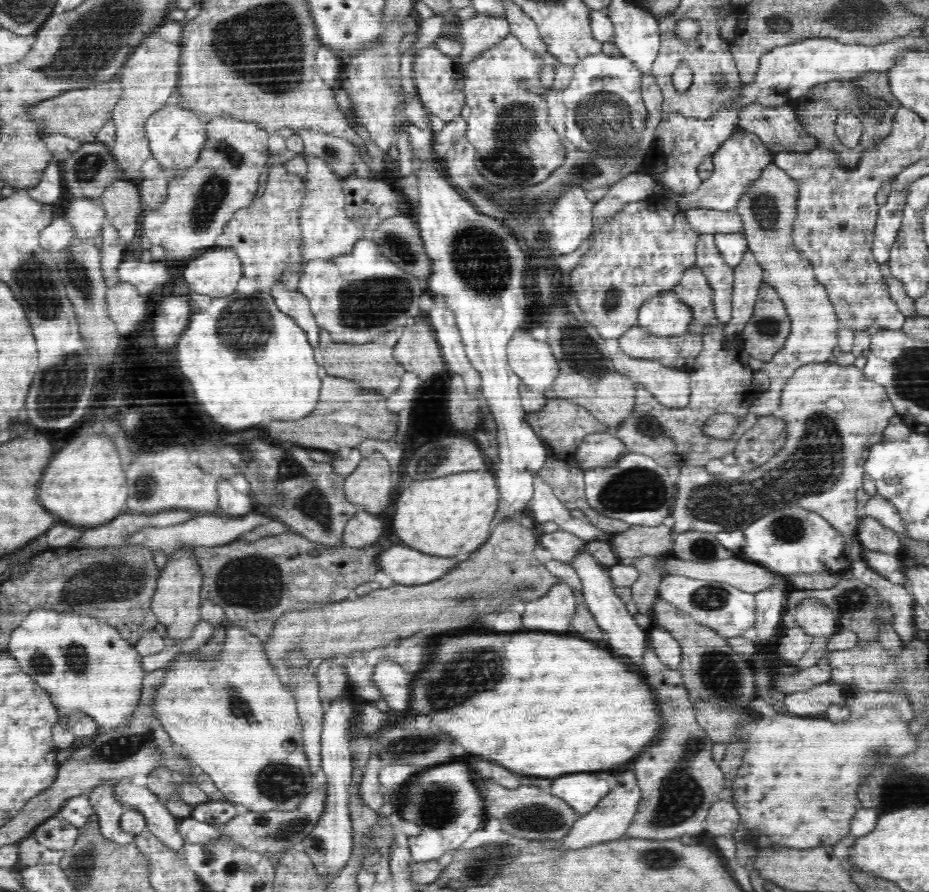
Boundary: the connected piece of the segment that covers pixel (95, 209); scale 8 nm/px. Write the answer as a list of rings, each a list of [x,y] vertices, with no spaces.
[[[74,197],[66,210],[64,211],[63,218],[65,218],[70,226],[75,230],[76,236],[82,239],[96,238],[101,234],[105,221],[105,208],[100,207],[94,203],[93,198]]]

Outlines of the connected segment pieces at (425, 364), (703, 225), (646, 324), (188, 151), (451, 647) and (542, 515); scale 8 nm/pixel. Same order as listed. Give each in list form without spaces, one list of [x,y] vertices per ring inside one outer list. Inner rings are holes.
[[[418,322],[412,328],[404,328],[393,356],[398,356],[395,360],[420,378],[430,378],[432,374],[442,372],[445,364],[430,322]]]
[[[690,207],[685,210],[687,223],[700,234],[743,232],[743,222],[734,211],[719,211],[704,207]]]
[[[673,291],[659,292],[642,303],[638,309],[638,325],[655,336],[684,336],[692,314]]]
[[[166,104],[150,115],[145,124],[145,133],[149,141],[149,149],[162,168],[178,174],[180,169],[193,165],[204,148],[207,139],[205,124],[200,116],[179,104]]]
[[[522,632],[522,634],[468,634],[468,636],[454,636],[454,638],[448,638],[446,640],[446,644],[438,644],[437,648],[442,648],[442,652],[438,652],[438,660],[434,660],[434,668],[430,668],[430,666],[426,666],[422,668],[421,672],[418,672],[417,675],[412,677],[412,681],[410,684],[410,703],[408,706],[408,712],[411,712],[411,717],[416,715],[428,716],[432,719],[432,723],[438,727],[438,729],[442,729],[444,733],[448,733],[456,744],[457,748],[462,748],[463,752],[466,750],[468,754],[474,754],[474,756],[482,756],[482,758],[486,758],[486,760],[490,760],[490,762],[496,762],[496,764],[504,764],[506,768],[510,768],[512,772],[516,772],[516,774],[524,774],[524,776],[540,776],[540,778],[556,778],[556,776],[560,776],[560,774],[568,774],[568,772],[582,772],[582,770],[610,770],[610,768],[622,768],[622,764],[626,764],[626,762],[634,762],[634,760],[642,755],[648,746],[650,746],[650,742],[656,742],[656,738],[662,734],[662,718],[660,718],[660,714],[658,714],[658,706],[656,706],[656,696],[654,696],[654,690],[648,686],[648,682],[638,674],[638,672],[634,672],[622,658],[618,658],[618,656],[612,656],[608,650],[604,650],[604,648],[600,648],[600,646],[596,646],[596,644],[592,644],[590,640],[584,640],[584,638],[578,638],[578,636],[554,636],[554,634],[546,634],[546,632]]]
[[[538,473],[534,474],[534,492],[528,513],[536,522],[543,523],[551,520],[558,524],[559,530],[577,535],[586,542],[593,538],[610,542],[613,536],[612,533],[595,529],[586,519],[572,517],[570,508],[556,497],[554,489],[546,484]]]

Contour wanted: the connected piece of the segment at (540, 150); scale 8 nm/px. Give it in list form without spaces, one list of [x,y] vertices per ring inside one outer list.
[[[512,32],[466,64],[460,64],[463,94],[466,95],[465,104],[470,107],[466,138],[475,148],[475,167],[484,179],[500,188],[520,190],[540,184],[564,162],[566,152],[563,151],[561,140],[554,128],[548,124],[546,98],[527,89],[534,86],[542,65],[544,64],[540,56],[528,50]]]

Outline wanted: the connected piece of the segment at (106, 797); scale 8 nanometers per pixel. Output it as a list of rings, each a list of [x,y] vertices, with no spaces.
[[[104,781],[89,794],[88,799],[93,812],[98,816],[103,836],[117,844],[130,844],[134,842],[135,836],[127,834],[121,828],[120,822],[125,808],[114,797],[114,792],[116,792],[114,788],[116,788],[116,781]]]

